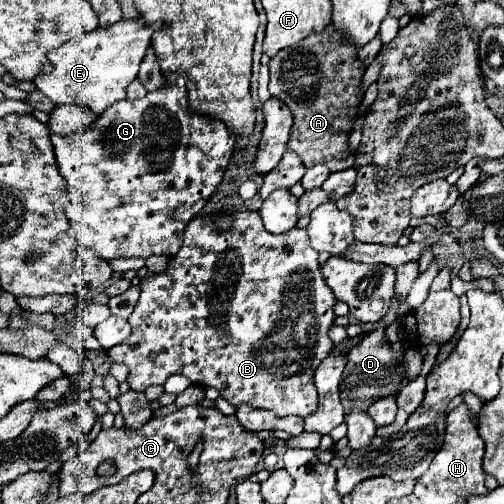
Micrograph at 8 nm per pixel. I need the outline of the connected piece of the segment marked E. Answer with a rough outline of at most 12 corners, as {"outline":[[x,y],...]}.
{"outline":[[120,19],[48,53],[36,89],[100,115],[126,99],[152,33]]}

